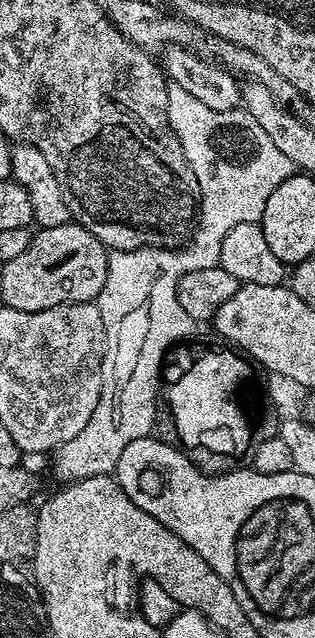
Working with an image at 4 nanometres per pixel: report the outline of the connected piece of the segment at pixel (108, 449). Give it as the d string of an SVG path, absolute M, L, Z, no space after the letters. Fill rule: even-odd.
M176 87L170 88L167 95L167 111L171 127L183 147L183 155L197 180L199 194L197 224L192 237L180 249L119 249L109 253L103 291L95 299L103 315L105 332L101 394L99 403L95 403L91 419L87 419L87 427L83 427L83 431L79 431L75 439L67 439L67 443L63 443L52 454L53 473L61 483L112 474L119 463L119 455L123 455L123 447L127 447L127 443L135 443L135 439L143 439L154 432L159 408L157 384L161 381L161 360L176 341L191 336L195 329L191 315L187 315L187 311L183 311L183 306L179 303L177 294L179 279L183 279L183 275L191 271L203 271L207 267L220 266L223 235L227 235L231 227L239 227L239 223L260 222L263 207L267 207L267 199L271 199L275 187L279 187L279 183L286 181L295 172L291 159L287 159L287 156L271 143L270 136L252 119L241 119L241 123L233 123L229 121L229 117L223 115L223 111L211 111L211 107L203 107L203 103L195 99L195 95L187 95L187 91ZM245 125L251 125L251 131L247 131Z

